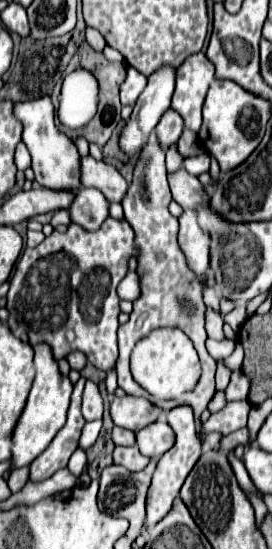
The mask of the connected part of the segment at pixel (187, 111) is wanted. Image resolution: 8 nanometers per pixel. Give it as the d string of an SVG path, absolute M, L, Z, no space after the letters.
M204 52L188 56L176 70L176 90L172 96L172 110L176 110L184 126L198 134L202 124L202 104L210 82L214 80L214 64Z

